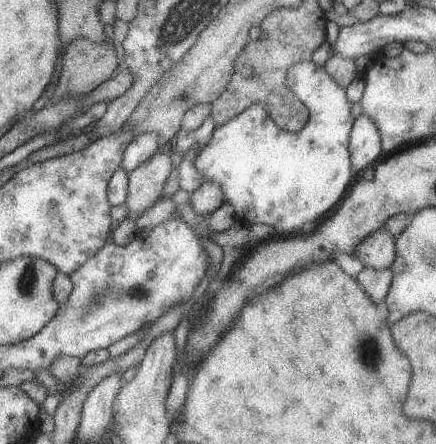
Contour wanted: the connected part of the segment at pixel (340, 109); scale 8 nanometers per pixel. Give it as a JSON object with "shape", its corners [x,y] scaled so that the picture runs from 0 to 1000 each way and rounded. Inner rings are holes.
{"shape":[[[718,135],[670,146],[658,162],[656,185],[711,255],[709,273],[690,295],[661,297],[644,291],[617,264],[608,239],[599,230],[585,230],[548,259],[498,284],[445,363],[466,410],[495,412],[507,421],[516,455],[534,464],[546,500],[569,509],[606,502],[622,516],[631,511],[640,534],[718,514],[720,502],[732,502],[736,489],[782,453],[814,396],[800,340],[812,266],[794,200],[755,169],[745,149],[722,144]]]}

